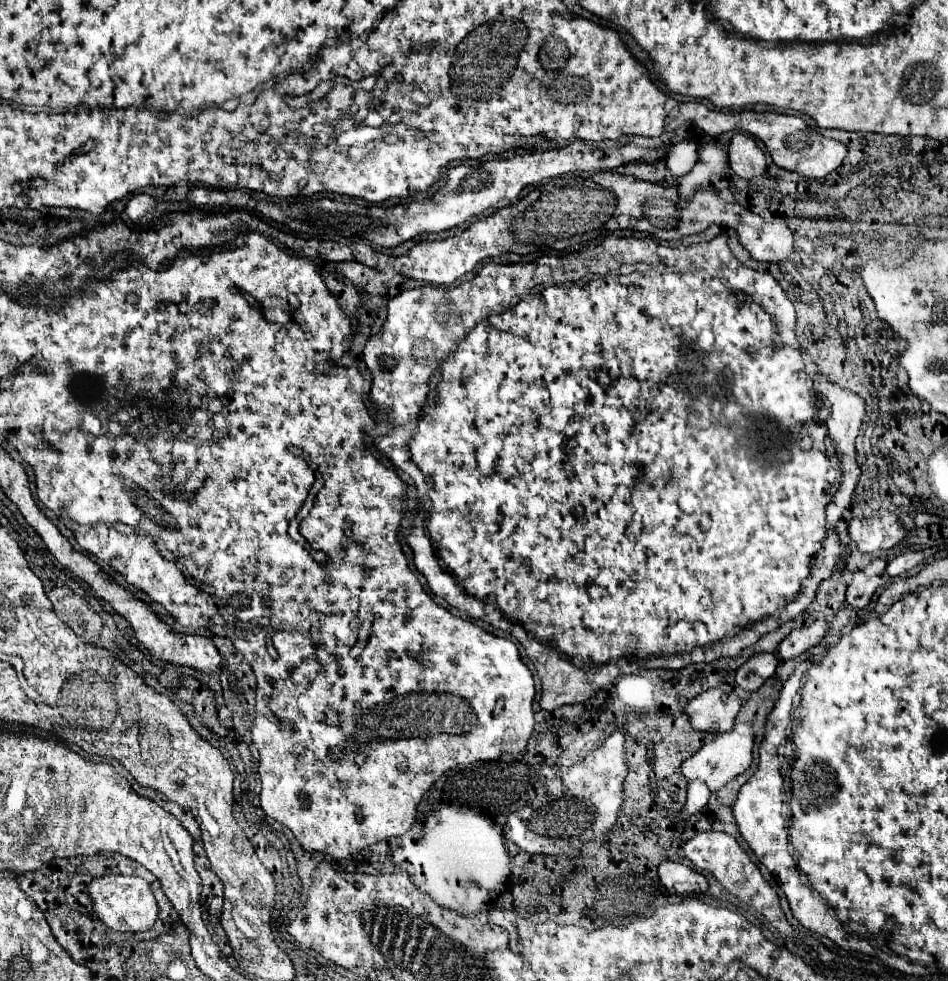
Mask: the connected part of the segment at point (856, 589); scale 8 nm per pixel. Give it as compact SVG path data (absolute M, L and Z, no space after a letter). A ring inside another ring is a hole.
M872 560L866 568L854 572L854 578L846 590L846 604L850 604L852 608L866 608L874 592L880 586L888 584L888 580L890 576L886 574L886 560Z

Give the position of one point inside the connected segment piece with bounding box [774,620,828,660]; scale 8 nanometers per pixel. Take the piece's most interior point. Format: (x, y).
(798, 641)

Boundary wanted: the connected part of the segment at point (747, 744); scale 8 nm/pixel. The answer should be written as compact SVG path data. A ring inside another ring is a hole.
M736 724L730 732L718 734L712 742L704 744L694 756L684 760L682 764L682 774L688 782L692 780L702 780L712 792L722 788L728 780L740 776L746 772L752 764L752 746L754 746L754 734L750 724Z

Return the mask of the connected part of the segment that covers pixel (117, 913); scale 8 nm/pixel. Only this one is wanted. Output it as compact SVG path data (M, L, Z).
M106 874L100 878L94 878L88 884L88 894L92 900L94 914L100 922L104 922L108 928L118 932L146 932L154 926L158 918L158 906L156 898L148 886L146 880L138 876L124 876L124 874Z

